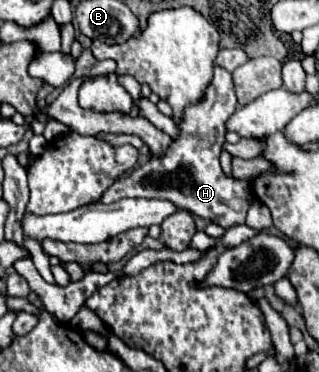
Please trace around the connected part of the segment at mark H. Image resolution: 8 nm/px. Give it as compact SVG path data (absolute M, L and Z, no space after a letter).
M216 66L214 80L206 92L206 98L200 104L186 108L184 112L180 124L180 138L172 142L172 146L166 150L162 158L150 158L146 164L138 166L128 178L116 180L100 196L98 202L112 204L122 198L162 198L174 202L180 210L188 210L200 218L216 222L224 230L236 224L244 224L246 212L250 208L250 182L224 176L218 162L226 134L224 124L234 114L236 106L238 104L232 74L222 66Z

